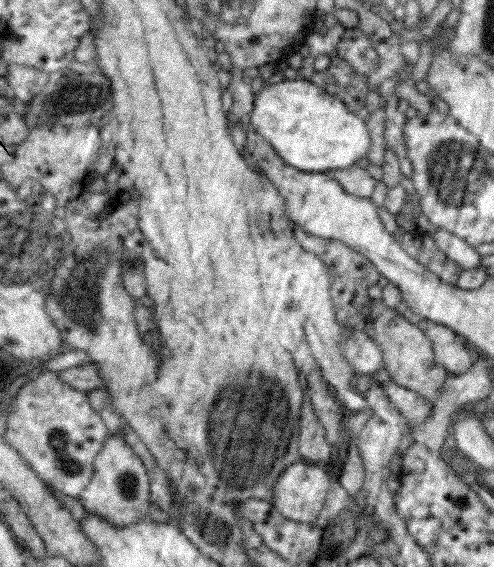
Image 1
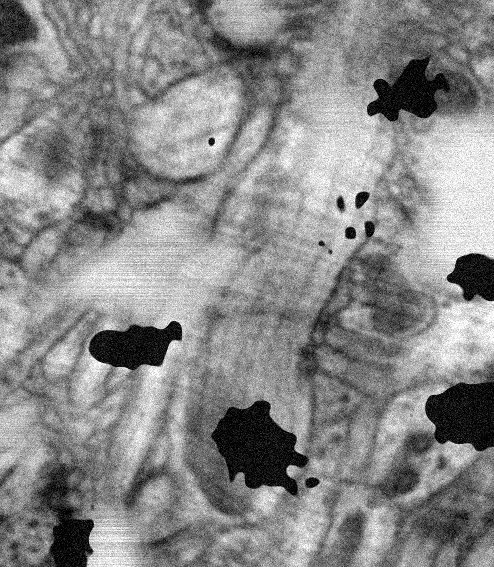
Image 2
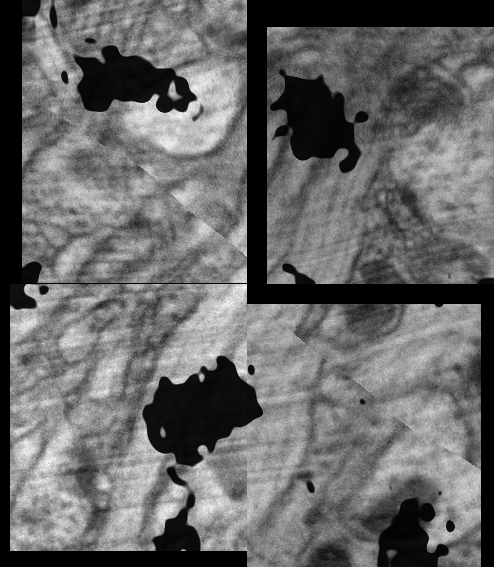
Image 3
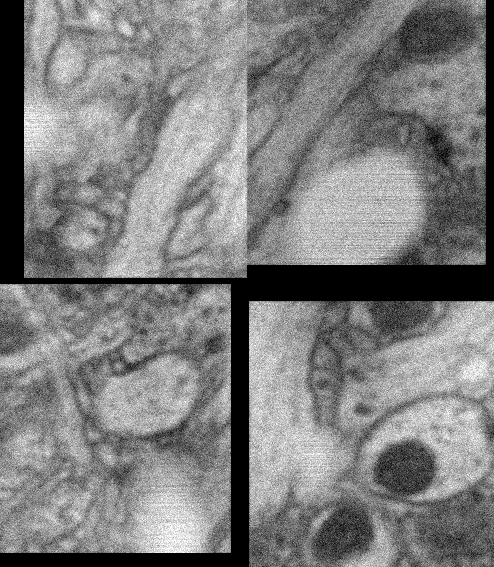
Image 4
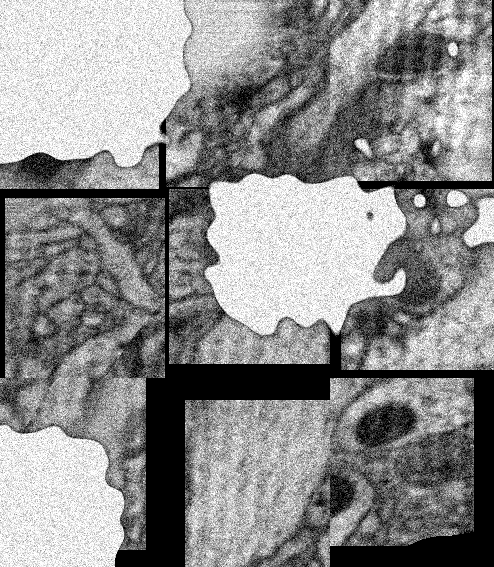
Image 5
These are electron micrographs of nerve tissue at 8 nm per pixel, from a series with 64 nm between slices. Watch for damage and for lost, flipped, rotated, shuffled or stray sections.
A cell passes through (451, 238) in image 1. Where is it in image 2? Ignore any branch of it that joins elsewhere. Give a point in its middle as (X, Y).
(39, 255)

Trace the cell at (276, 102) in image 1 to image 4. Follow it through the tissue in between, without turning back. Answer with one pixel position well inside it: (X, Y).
(160, 395)

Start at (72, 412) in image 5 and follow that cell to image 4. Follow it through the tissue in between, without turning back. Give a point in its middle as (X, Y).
(98, 126)

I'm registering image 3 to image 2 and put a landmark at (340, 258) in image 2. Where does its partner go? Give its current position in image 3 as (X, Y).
(342, 272)

